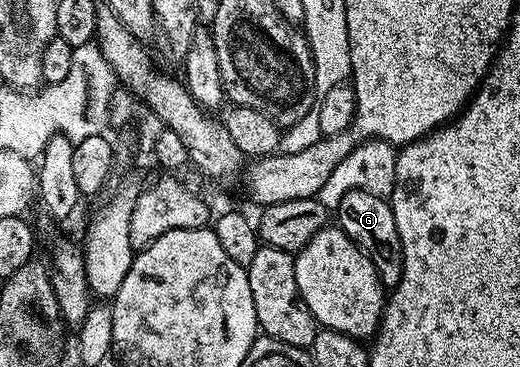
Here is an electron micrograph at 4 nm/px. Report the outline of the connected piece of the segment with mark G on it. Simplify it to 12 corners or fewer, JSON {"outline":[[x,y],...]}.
{"outline":[[348,190],[336,215],[383,289],[402,280],[404,258],[389,199]]}

